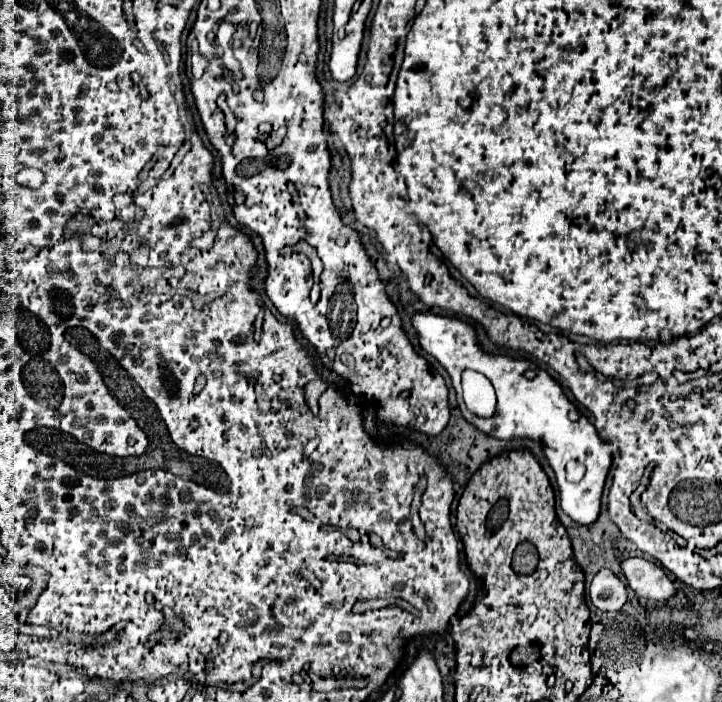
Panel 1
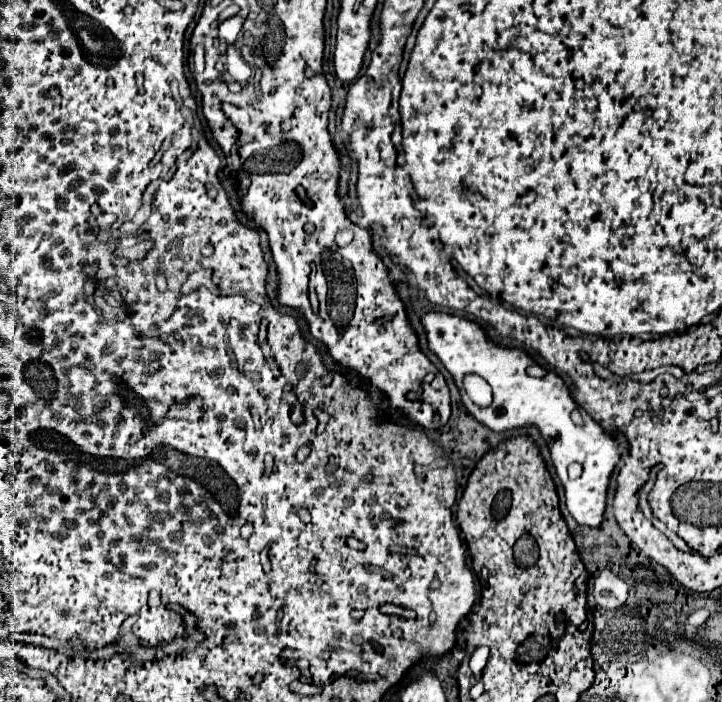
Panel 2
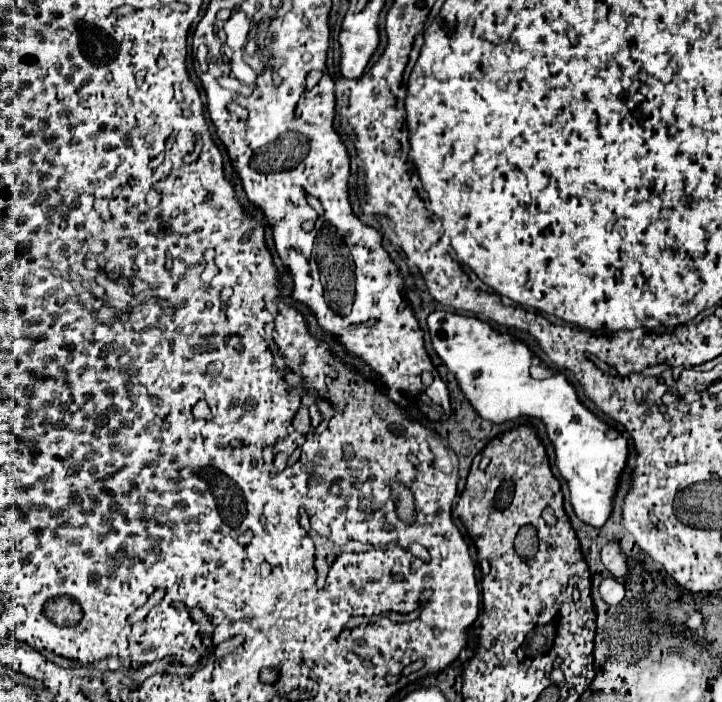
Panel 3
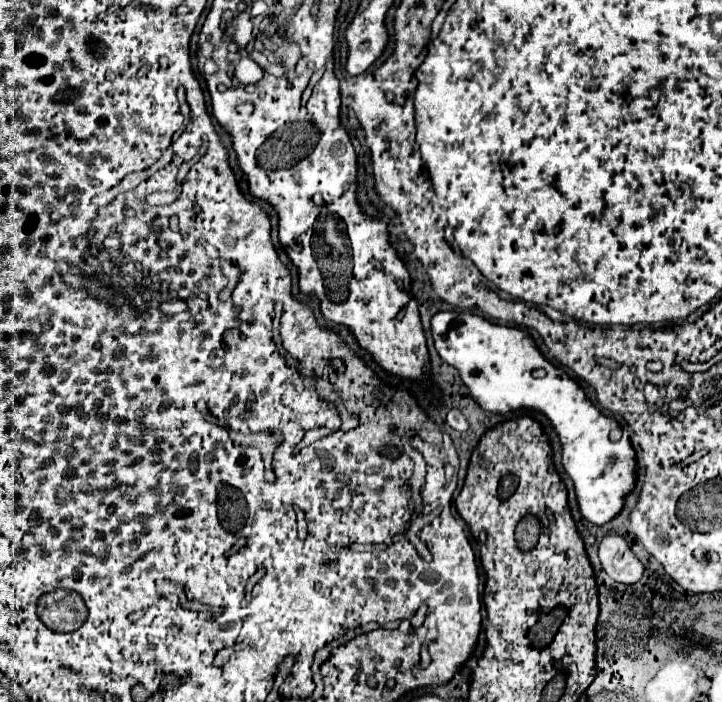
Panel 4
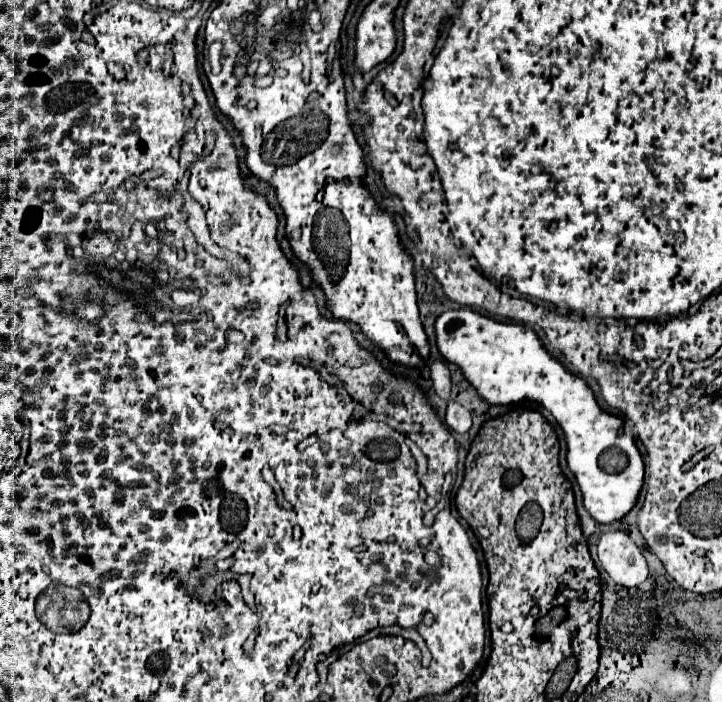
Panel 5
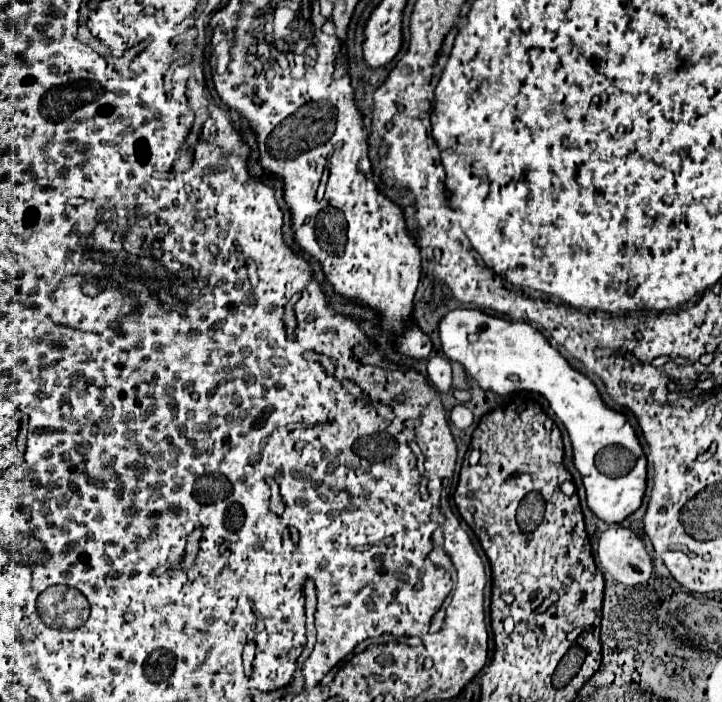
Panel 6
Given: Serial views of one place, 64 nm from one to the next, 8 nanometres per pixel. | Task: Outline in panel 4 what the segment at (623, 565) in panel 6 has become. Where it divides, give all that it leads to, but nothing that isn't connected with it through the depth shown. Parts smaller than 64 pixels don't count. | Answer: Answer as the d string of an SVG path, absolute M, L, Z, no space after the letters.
M606 536L600 544L600 562L610 578L622 584L634 584L640 580L644 566L632 554L630 546L622 536Z

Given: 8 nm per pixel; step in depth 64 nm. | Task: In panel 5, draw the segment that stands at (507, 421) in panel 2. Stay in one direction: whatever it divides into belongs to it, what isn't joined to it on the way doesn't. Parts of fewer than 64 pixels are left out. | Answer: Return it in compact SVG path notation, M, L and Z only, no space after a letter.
M466 308L440 314L434 328L442 358L464 372L464 378L486 404L510 406L530 400L542 404L554 416L566 438L568 468L576 476L584 508L596 522L610 524L620 520L636 504L644 482L644 462L634 438L628 432L618 436L622 420L606 414L598 406L586 382L552 358L534 330L498 322Z

